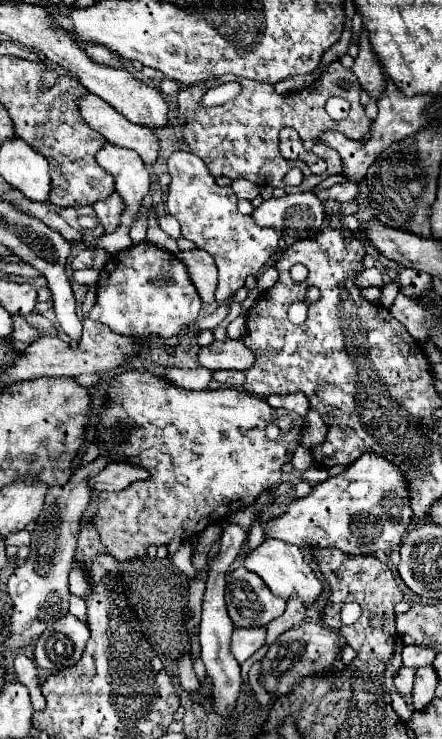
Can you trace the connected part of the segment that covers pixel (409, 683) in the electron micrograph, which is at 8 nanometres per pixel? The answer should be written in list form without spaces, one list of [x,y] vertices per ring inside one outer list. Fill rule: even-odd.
[[[401,668],[395,674],[395,688],[403,697],[410,696],[413,689],[413,680],[415,680],[415,670],[413,668]]]

